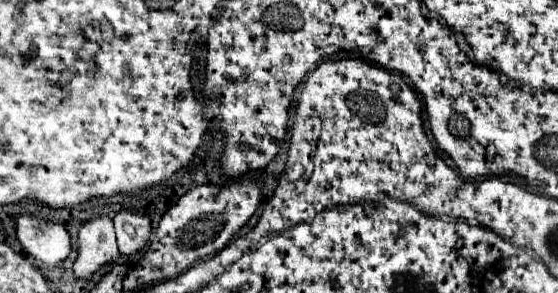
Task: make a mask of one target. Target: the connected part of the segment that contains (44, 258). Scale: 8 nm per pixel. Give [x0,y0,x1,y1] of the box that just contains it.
[16,215,72,265]

